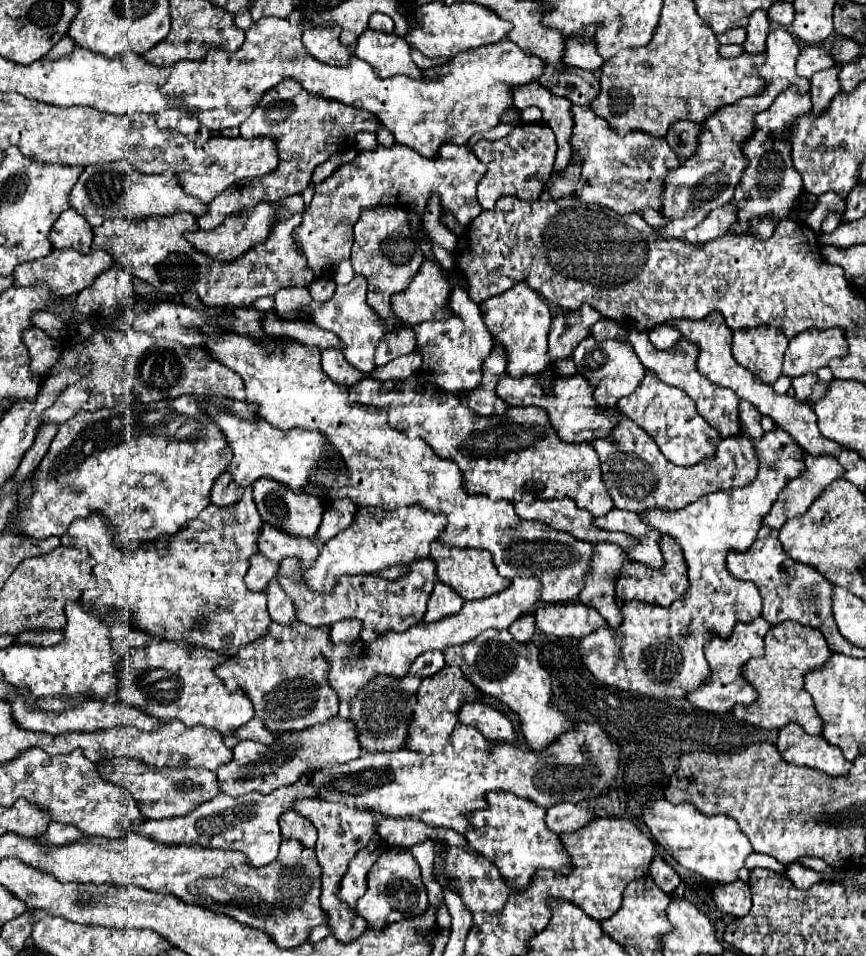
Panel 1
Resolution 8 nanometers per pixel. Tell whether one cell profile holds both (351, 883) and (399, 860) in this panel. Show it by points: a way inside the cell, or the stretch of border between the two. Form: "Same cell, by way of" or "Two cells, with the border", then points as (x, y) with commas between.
Two cells, with the border (354, 908), (357, 901), (367, 892), (369, 869), (377, 862), (378, 856), (387, 847)

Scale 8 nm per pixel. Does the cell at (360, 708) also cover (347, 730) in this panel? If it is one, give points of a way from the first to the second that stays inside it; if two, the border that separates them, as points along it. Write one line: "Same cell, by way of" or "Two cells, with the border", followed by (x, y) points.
Two cells, with the border (350, 718), (355, 723), (357, 723), (359, 741), (363, 751)

